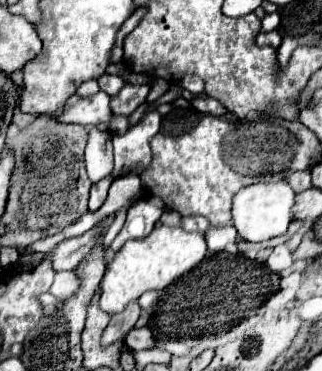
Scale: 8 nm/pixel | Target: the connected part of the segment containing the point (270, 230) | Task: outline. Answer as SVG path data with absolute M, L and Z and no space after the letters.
M284 180L258 182L252 186L246 186L232 200L232 226L248 242L264 242L274 236L280 236L288 230L288 224L294 220L294 216L292 216L294 196L296 196L296 192Z

